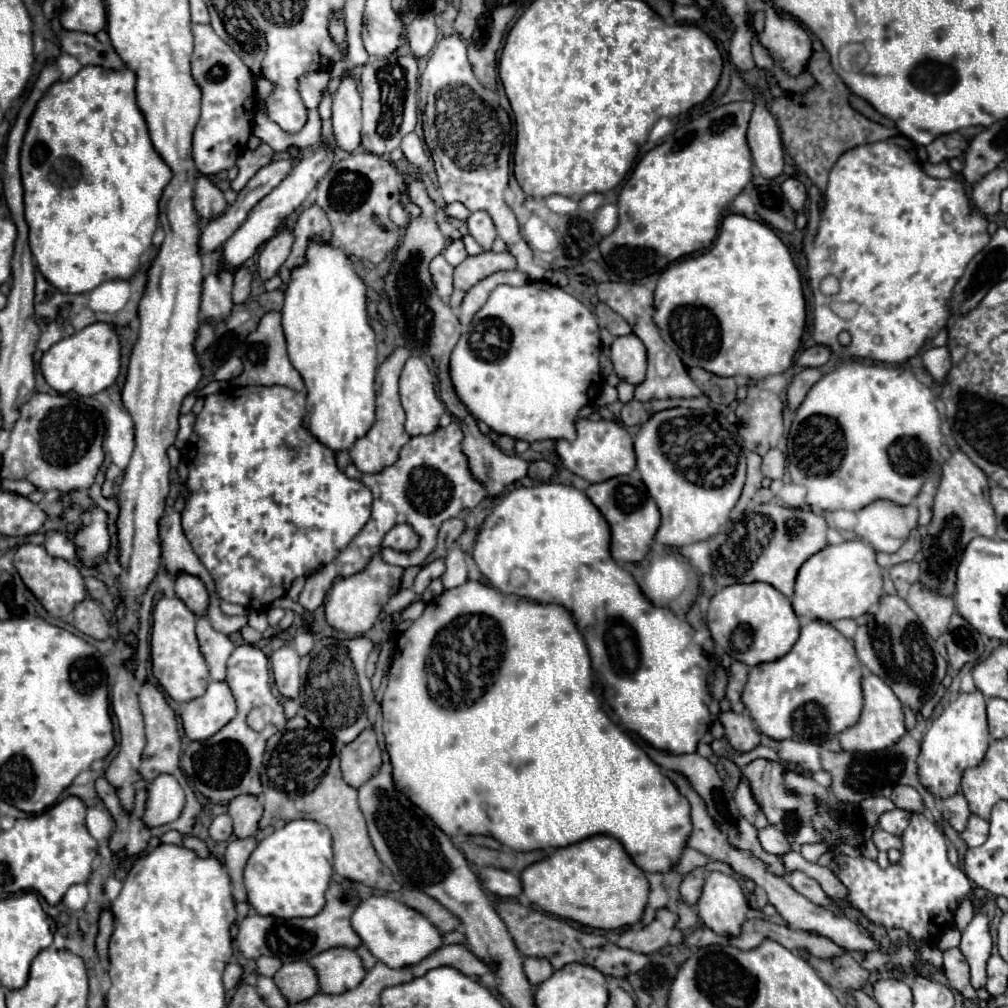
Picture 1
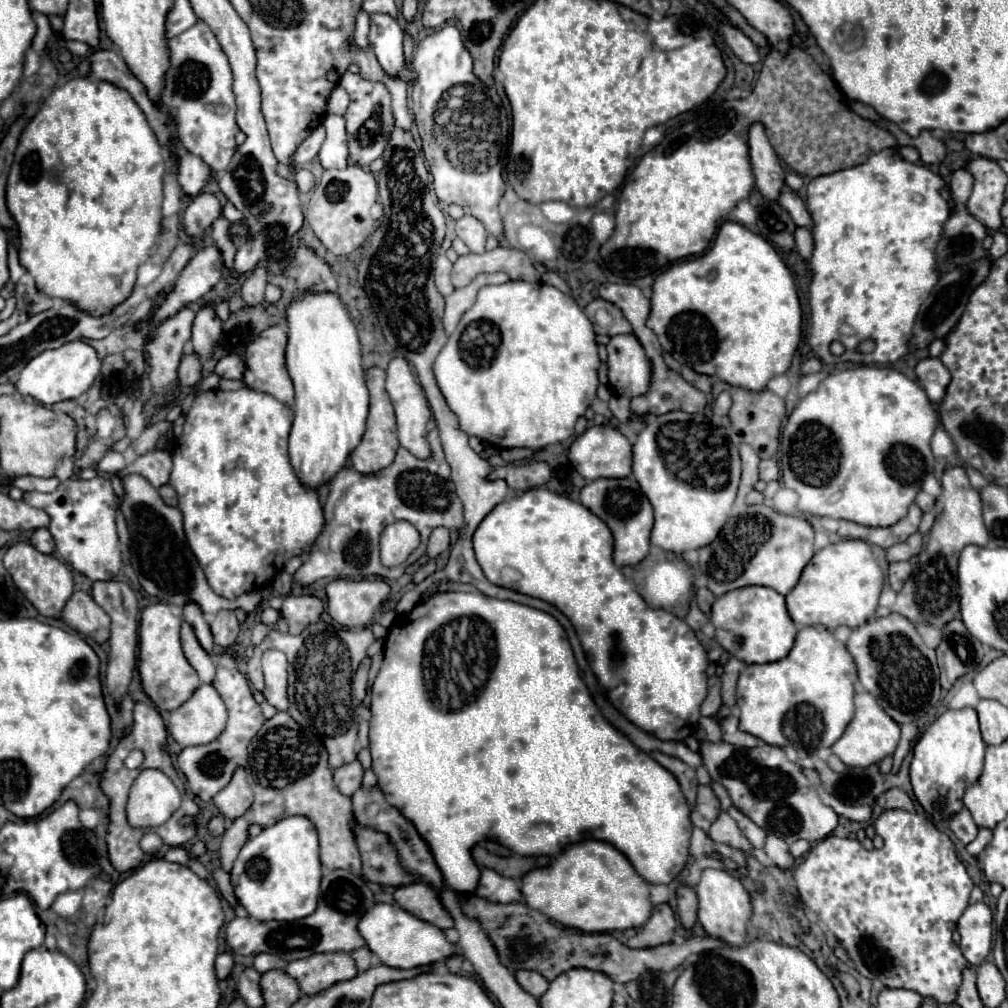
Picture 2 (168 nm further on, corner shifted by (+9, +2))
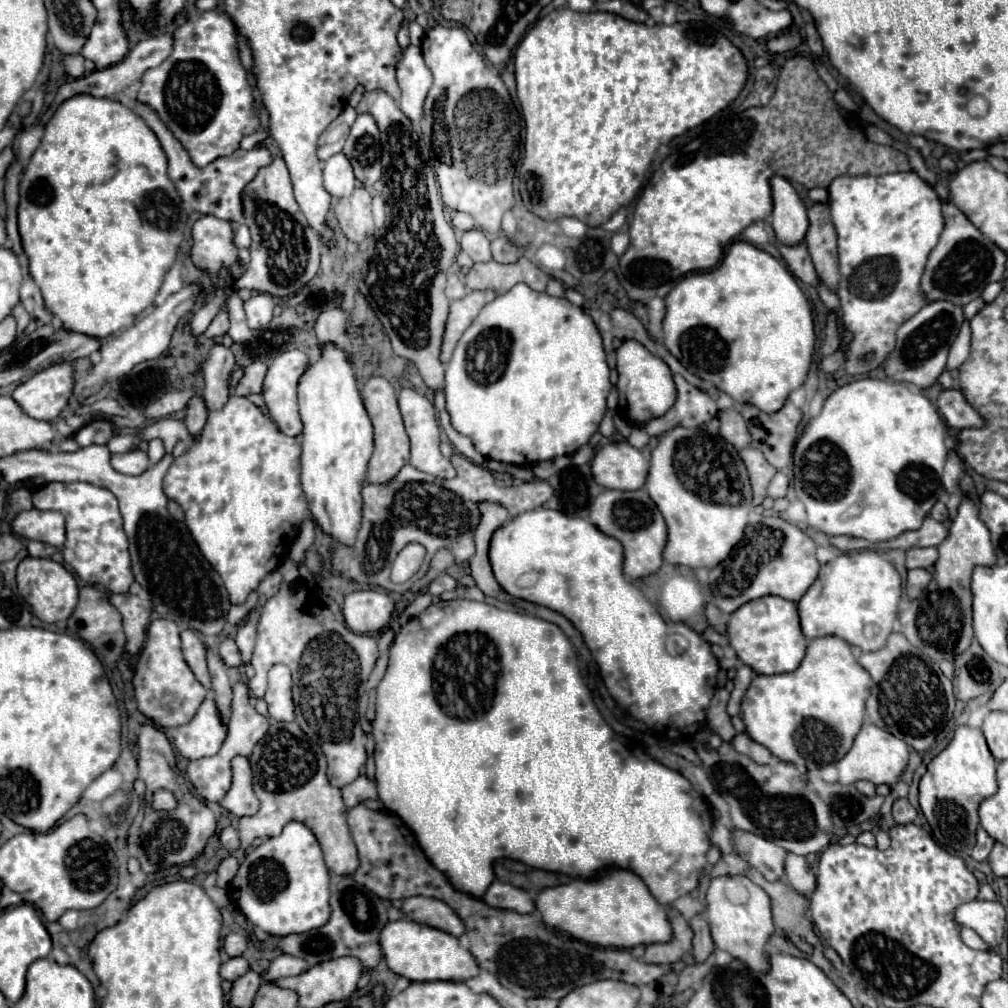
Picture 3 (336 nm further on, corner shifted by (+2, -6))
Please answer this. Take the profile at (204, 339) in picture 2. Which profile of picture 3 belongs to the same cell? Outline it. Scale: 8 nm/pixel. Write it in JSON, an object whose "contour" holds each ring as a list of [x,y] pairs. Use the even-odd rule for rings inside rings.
{"contour":[[[216,344],[204,362],[204,402],[206,408],[222,408],[230,396],[230,374],[234,370],[234,354],[222,346]]]}

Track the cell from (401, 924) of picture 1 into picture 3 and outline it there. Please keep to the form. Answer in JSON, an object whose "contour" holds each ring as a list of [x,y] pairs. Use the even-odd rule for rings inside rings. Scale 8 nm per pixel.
{"contour":[[[408,918],[388,922],[380,932],[380,946],[390,970],[412,982],[424,982],[424,980],[464,982],[480,974],[478,962],[466,948],[460,946],[456,936],[450,936],[448,932],[442,932],[438,928],[412,922]]]}

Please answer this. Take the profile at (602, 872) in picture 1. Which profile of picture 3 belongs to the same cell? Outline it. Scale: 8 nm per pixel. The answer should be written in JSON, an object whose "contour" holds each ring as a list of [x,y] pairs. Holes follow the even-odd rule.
{"contour":[[[610,870],[602,878],[572,880],[556,888],[546,888],[536,898],[536,910],[548,926],[600,948],[628,950],[640,944],[648,946],[672,940],[666,910],[654,900],[646,884],[628,870]]]}

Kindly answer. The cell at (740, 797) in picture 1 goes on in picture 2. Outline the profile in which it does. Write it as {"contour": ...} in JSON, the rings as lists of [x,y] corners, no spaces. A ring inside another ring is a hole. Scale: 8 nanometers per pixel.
{"contour":[[[731,806],[729,810],[725,810],[735,822],[737,826],[741,828],[741,832],[747,836],[747,840],[755,846],[755,848],[763,848],[763,842],[765,842],[765,836],[767,832],[763,832],[763,828],[759,828],[751,818],[747,818],[743,812],[739,812],[735,806]]]}

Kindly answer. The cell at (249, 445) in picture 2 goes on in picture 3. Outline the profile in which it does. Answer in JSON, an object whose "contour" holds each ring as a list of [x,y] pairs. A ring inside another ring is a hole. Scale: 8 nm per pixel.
{"contour":[[[230,396],[222,410],[208,412],[202,436],[170,466],[164,478],[164,492],[184,510],[190,534],[212,568],[222,576],[232,604],[244,604],[248,594],[258,588],[258,582],[268,572],[276,570],[288,554],[288,546],[296,538],[300,522],[310,518],[300,486],[298,438],[282,434],[268,416],[264,416],[248,398],[240,396]]]}

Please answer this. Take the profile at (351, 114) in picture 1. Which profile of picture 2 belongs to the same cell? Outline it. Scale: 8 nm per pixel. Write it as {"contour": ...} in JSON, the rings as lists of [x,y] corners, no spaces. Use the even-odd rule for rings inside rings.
{"contour":[[[327,114],[323,120],[323,126],[327,130],[327,138],[319,150],[319,160],[323,168],[345,168],[349,164],[345,116]]]}

